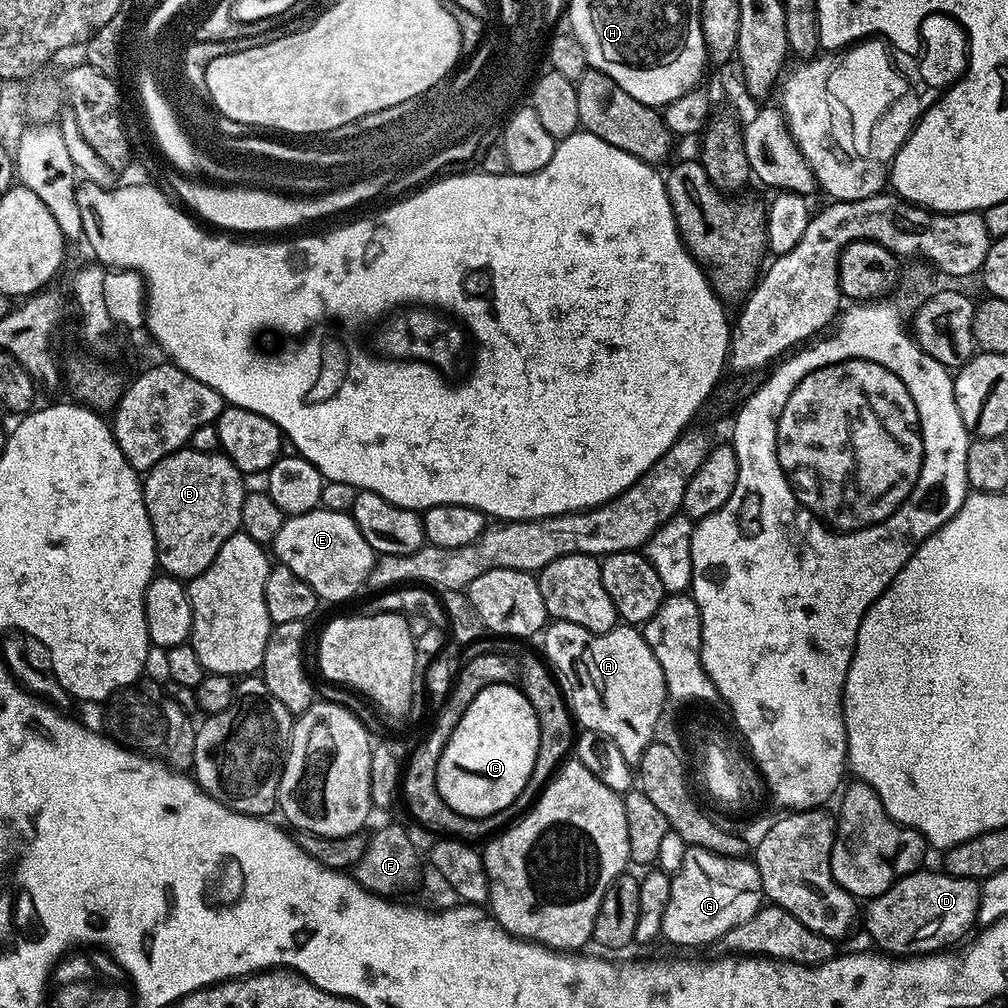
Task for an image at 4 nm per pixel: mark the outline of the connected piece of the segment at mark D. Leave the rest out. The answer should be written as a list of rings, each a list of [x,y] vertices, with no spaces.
[[[917,870],[908,876],[902,876],[893,882],[880,896],[873,896],[867,901],[868,909],[863,909],[862,924],[872,935],[877,949],[885,954],[915,956],[917,954],[936,954],[947,949],[955,940],[963,941],[972,923],[977,923],[980,915],[980,884],[970,878],[950,876],[943,870]]]

